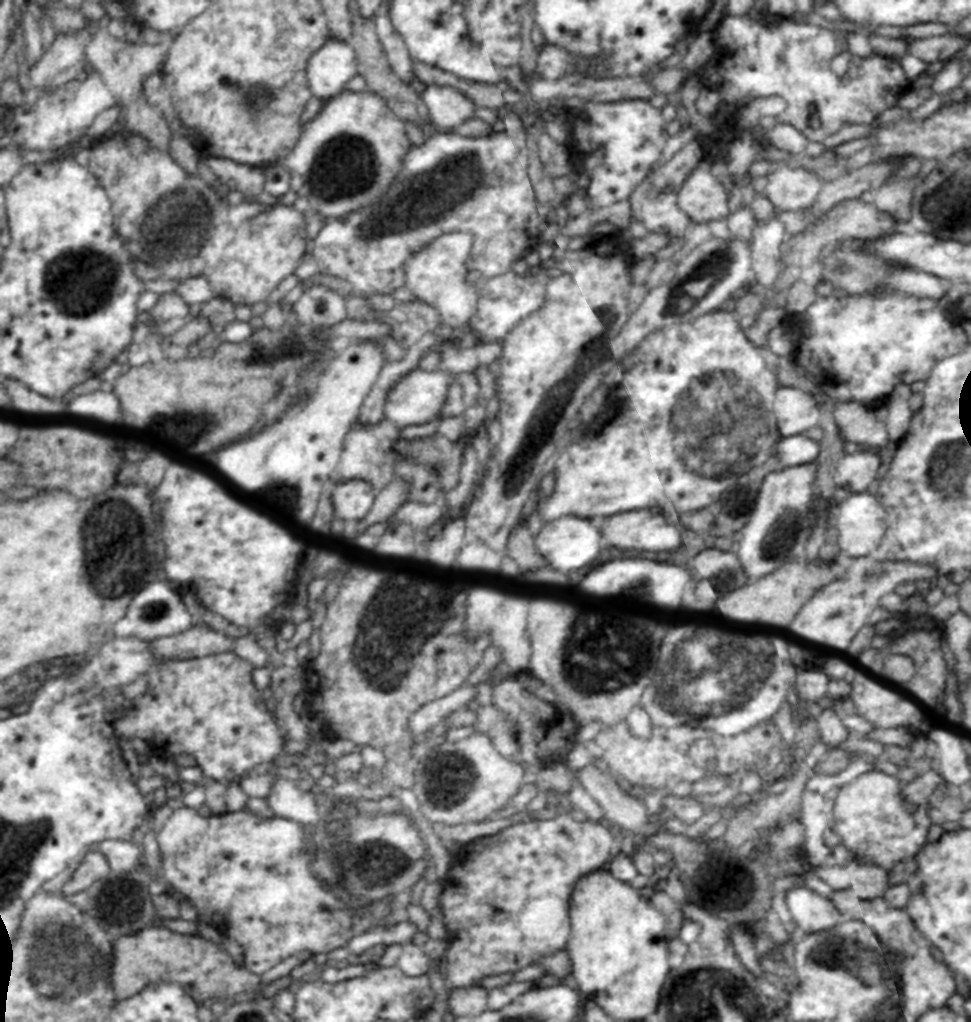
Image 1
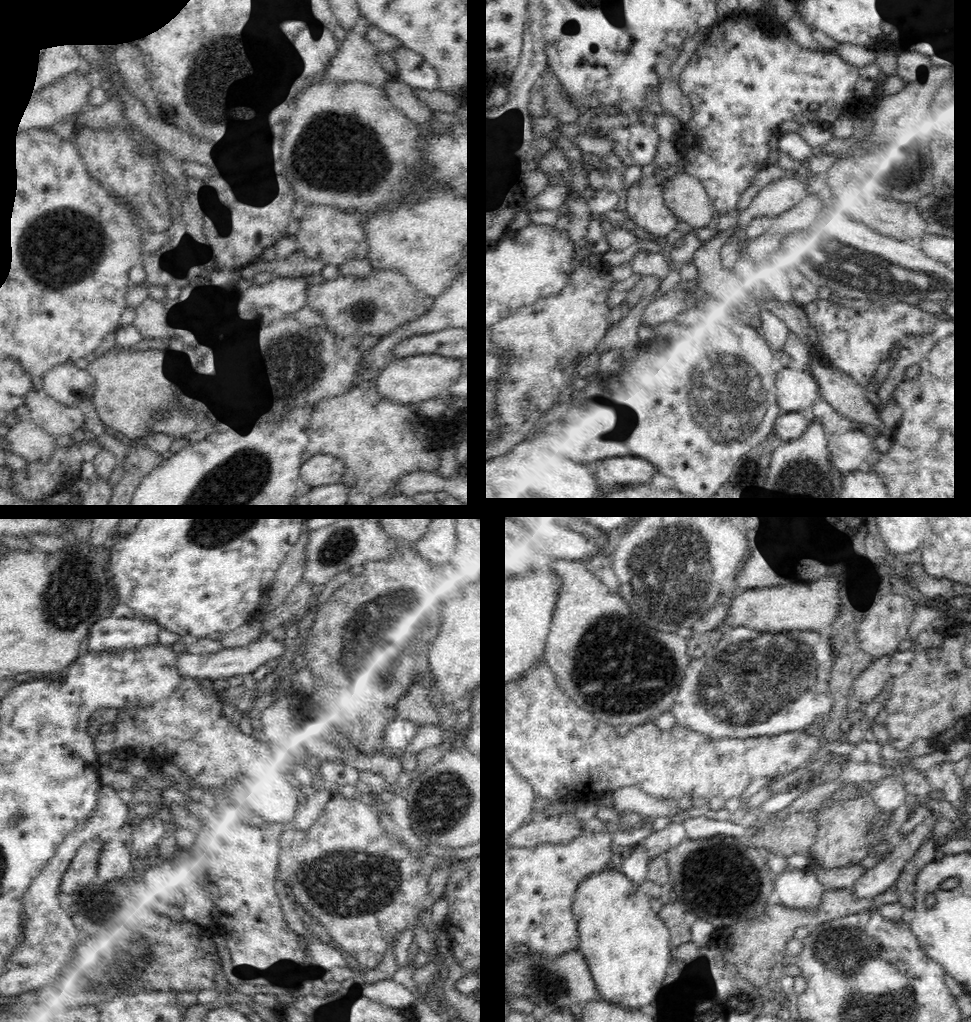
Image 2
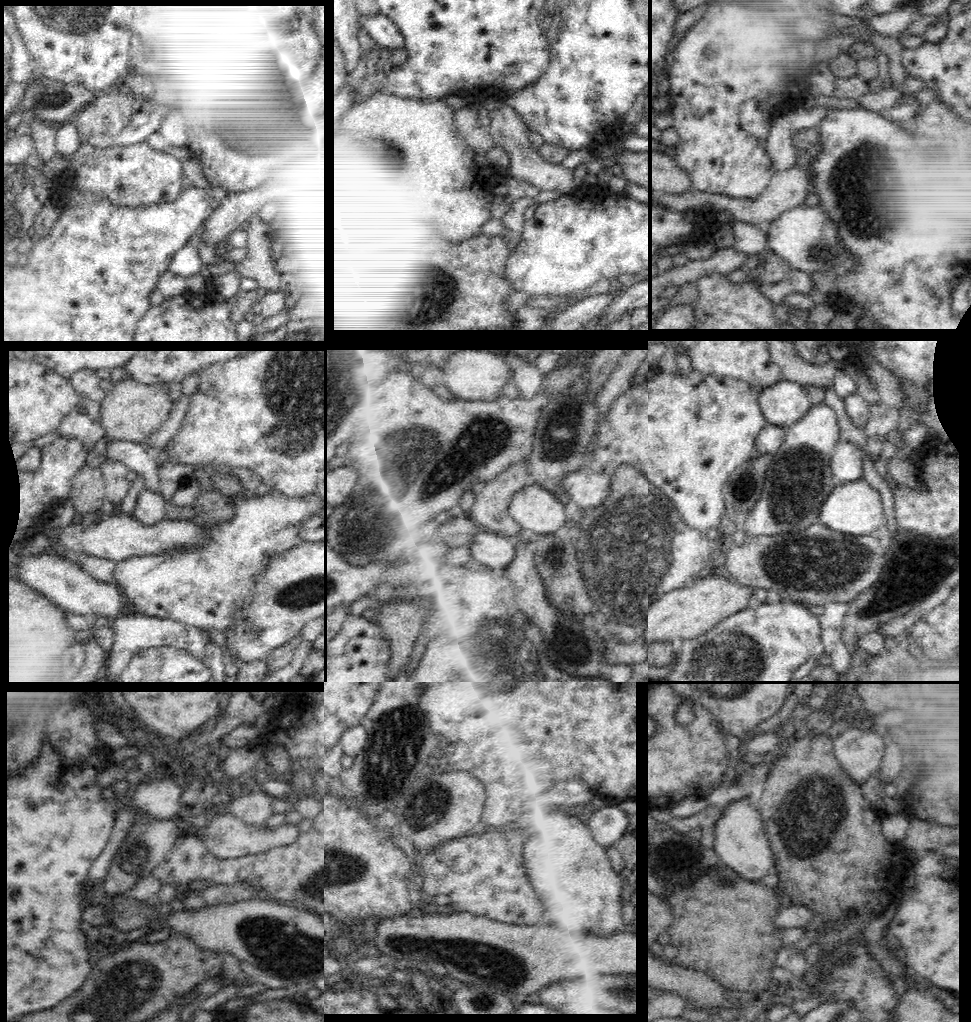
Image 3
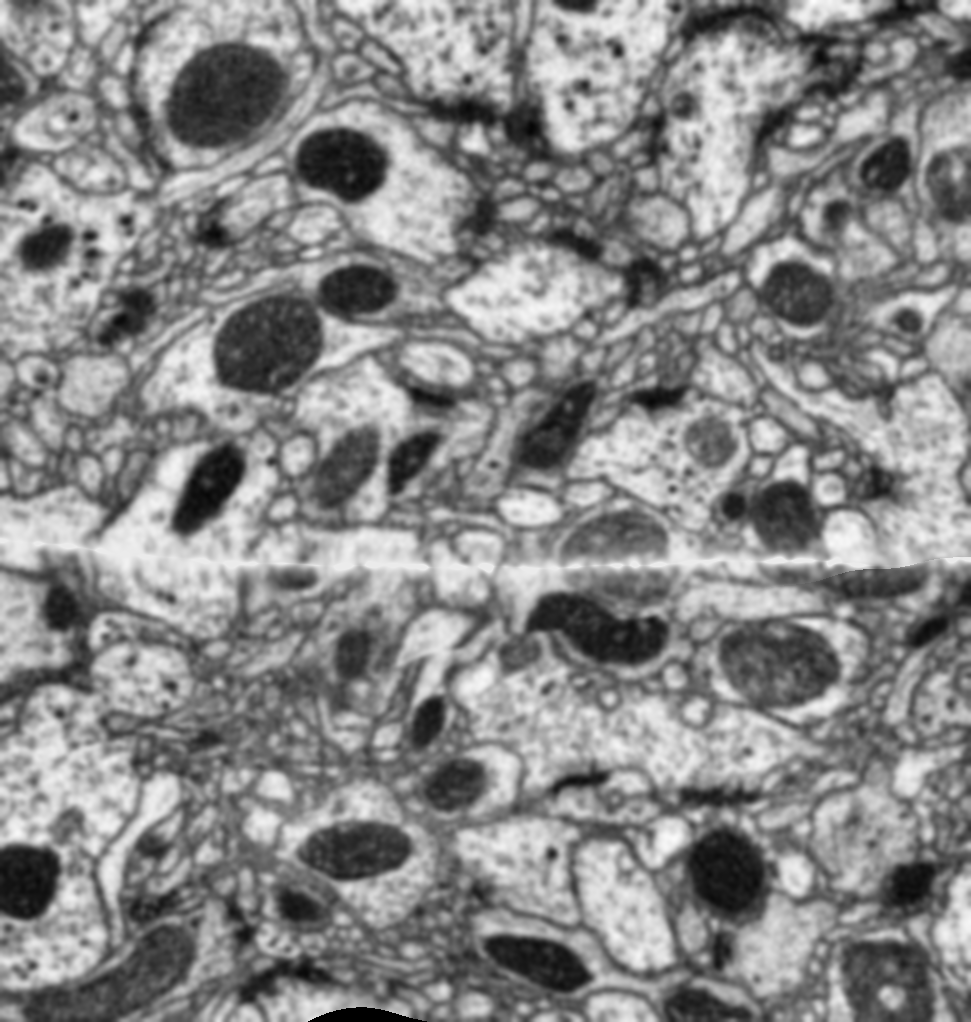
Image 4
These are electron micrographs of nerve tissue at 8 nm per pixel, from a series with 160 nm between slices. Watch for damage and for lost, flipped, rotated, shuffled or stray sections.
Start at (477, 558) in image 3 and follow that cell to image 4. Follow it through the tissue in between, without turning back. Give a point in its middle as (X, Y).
(480, 547)

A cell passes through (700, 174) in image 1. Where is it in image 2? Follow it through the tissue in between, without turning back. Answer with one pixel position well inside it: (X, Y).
(684, 197)

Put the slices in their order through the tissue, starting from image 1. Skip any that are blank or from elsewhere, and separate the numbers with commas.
1, 2, 4, 3

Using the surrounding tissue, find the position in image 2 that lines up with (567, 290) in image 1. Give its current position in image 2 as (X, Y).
(561, 263)

